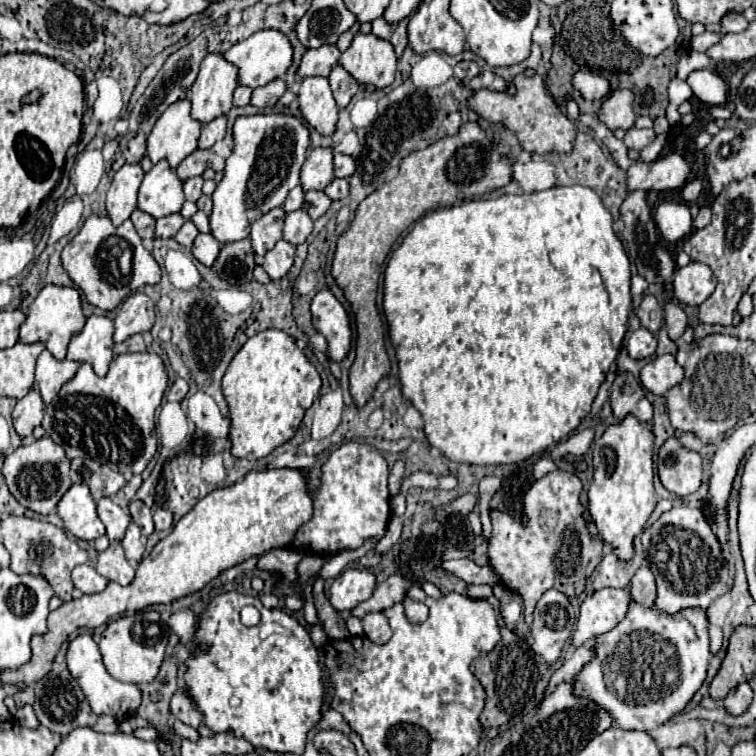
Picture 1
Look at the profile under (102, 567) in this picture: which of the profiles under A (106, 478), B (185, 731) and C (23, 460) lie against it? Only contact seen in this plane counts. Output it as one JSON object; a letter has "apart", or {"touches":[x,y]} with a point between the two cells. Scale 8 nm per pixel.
{"A":"apart","B":"apart","C":"apart"}

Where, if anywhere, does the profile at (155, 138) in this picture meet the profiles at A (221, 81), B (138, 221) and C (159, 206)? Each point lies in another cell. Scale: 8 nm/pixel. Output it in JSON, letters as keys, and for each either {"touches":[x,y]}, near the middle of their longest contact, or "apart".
{"A":{"touches":[190,114]},"B":"apart","C":{"touches":[167,163]}}

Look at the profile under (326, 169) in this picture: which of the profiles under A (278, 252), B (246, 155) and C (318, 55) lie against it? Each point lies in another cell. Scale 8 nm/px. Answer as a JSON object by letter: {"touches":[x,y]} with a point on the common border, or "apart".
{"A":"apart","B":{"touches":[301,165]},"C":"apart"}

